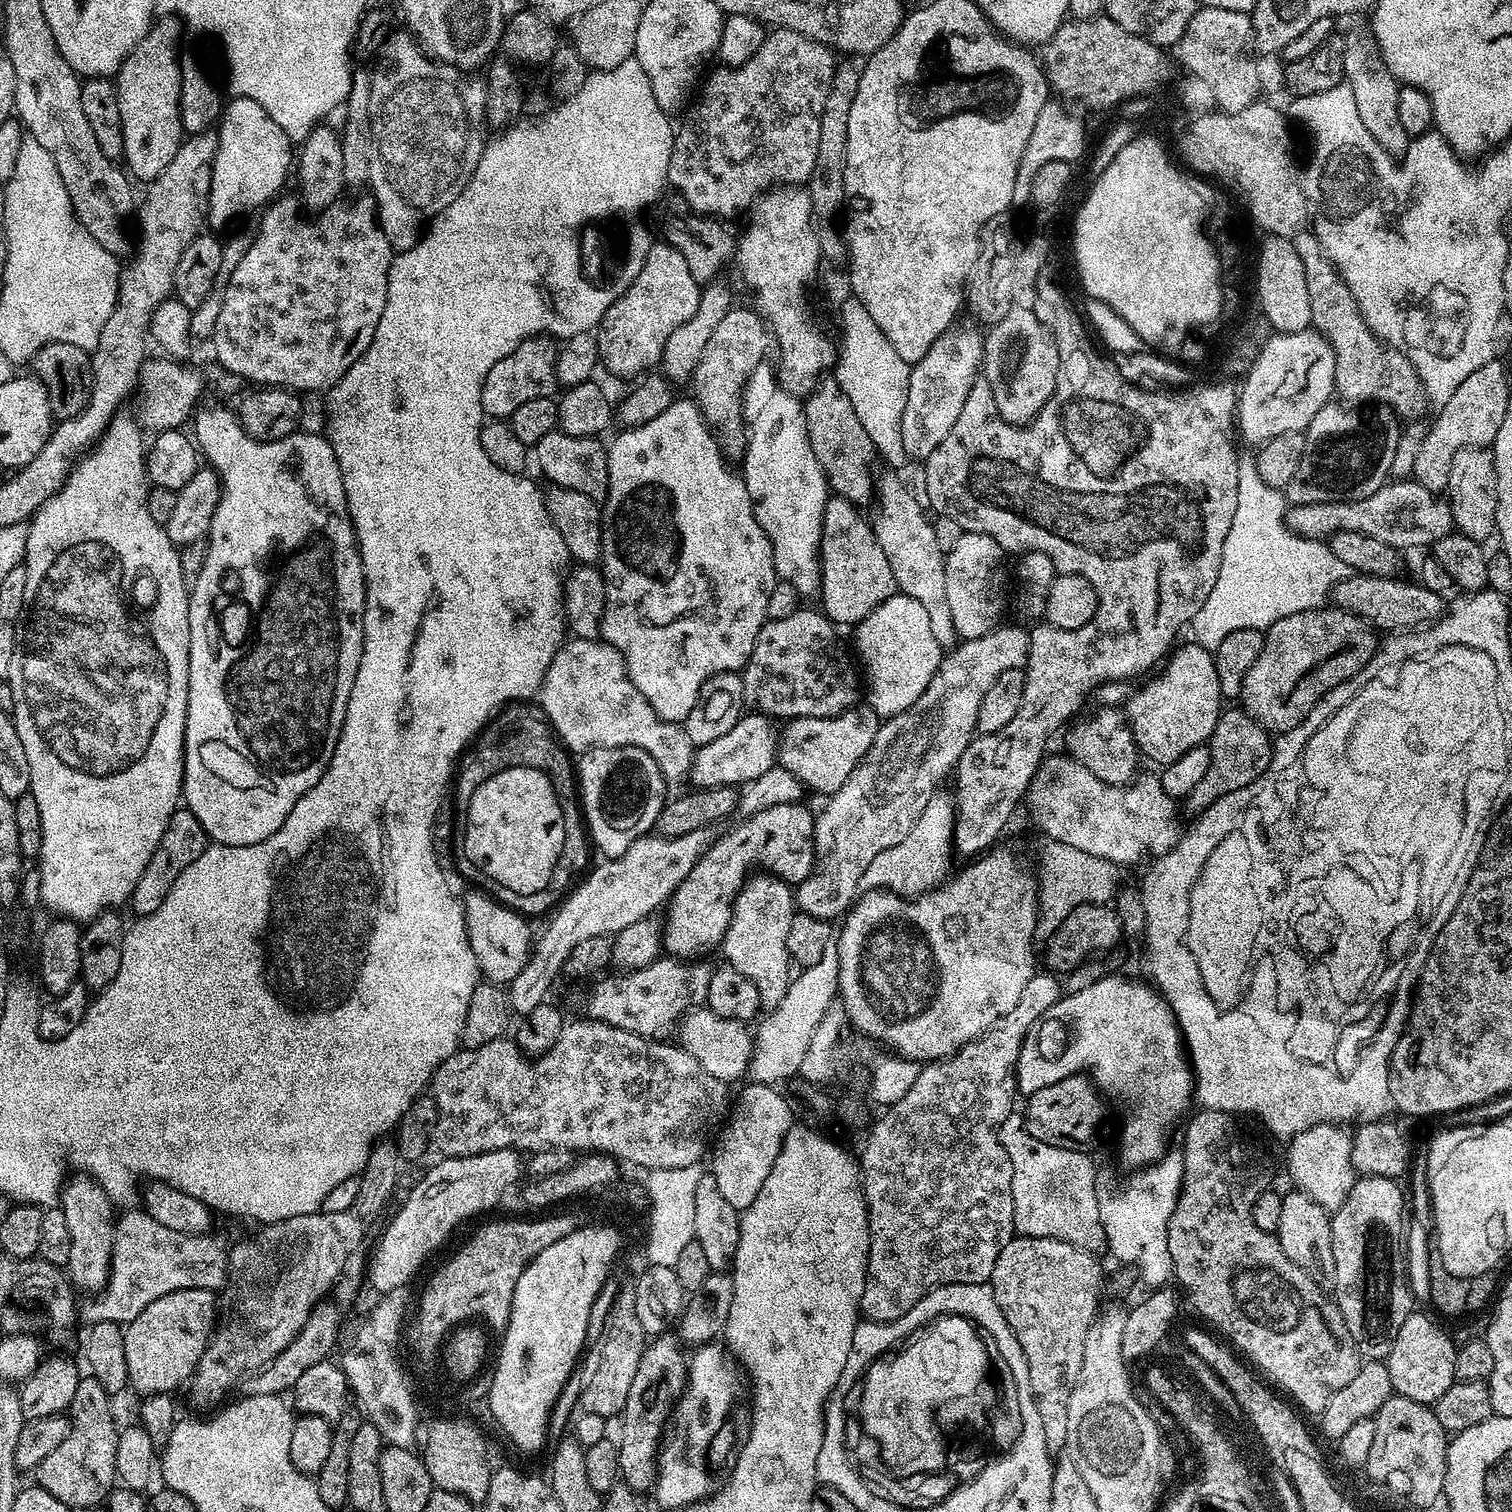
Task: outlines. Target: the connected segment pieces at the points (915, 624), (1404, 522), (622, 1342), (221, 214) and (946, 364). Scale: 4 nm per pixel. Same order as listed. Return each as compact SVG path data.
M897 594L879 604L865 620L855 625L854 632L860 660L868 671L867 703L876 711L877 716L897 716L899 712L905 712L914 706L914 702L918 702L920 695L930 686L930 678L934 678L942 659L942 649L930 630L930 618L926 615L926 609L919 602L914 602L914 598Z
M1415 478L1407 479L1393 479L1361 500L1343 500L1337 504L1297 504L1289 507L1286 512L1288 528L1308 540L1324 540L1340 531L1357 531L1358 534L1386 542L1387 546L1397 550L1427 549L1442 537L1453 535L1452 508L1447 499L1437 498Z
M632 1286L619 1289L606 1314L600 1335L587 1345L578 1372L581 1378L579 1407L584 1412L616 1418L624 1411L626 1394L630 1394L630 1382L634 1382L634 1373L638 1371L638 1362L646 1347L646 1334L642 1330L642 1321L638 1318L638 1306L634 1302L635 1293L635 1287Z
M236 96L235 98L229 99L225 103L223 113L218 121L218 135L216 137L216 156L212 159L212 185L210 186L210 194L208 195L208 211L206 213L206 220L209 225L213 224L214 227L220 228L223 224L228 224L231 222L235 216L240 216L243 212L252 212L257 208L257 210L263 209L265 205L277 199L280 187L284 184L284 179L288 176L288 171L290 173L294 168L294 144L289 140L286 133L283 132L282 127L278 126L277 122L274 122L270 118L270 114L258 105L257 102L252 101L248 97Z
M943 332L926 350L926 358L911 365L908 374L906 410L902 410L902 446L913 461L927 460L938 446L942 446L946 434L958 422L962 406L970 395L970 386L981 375L984 363L984 336L976 332Z

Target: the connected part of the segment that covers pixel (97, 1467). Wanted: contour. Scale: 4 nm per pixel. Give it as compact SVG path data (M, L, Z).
M91 1374L81 1375L70 1409L70 1434L51 1454L46 1454L34 1473L35 1483L46 1489L69 1510L103 1505L117 1483L115 1459L121 1429L112 1417L113 1397Z

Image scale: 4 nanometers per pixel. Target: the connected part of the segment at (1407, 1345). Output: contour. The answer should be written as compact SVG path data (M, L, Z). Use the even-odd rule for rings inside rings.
M1420 1310L1402 1322L1402 1330L1398 1330L1398 1338L1394 1338L1394 1350L1390 1350L1387 1366L1390 1370L1392 1391L1397 1396L1410 1398L1410 1402L1433 1405L1456 1380L1454 1362L1457 1345L1431 1320L1423 1316Z

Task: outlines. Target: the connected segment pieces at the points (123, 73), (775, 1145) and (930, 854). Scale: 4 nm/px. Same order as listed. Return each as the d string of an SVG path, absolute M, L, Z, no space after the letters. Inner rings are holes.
M171 14L161 17L124 59L124 65L114 77L123 124L124 164L137 181L145 182L159 179L184 140L180 116L181 70L176 52L182 24Z
M756 1081L748 1084L741 1090L736 1108L734 1104L710 1154L710 1175L715 1178L722 1198L739 1212L747 1209L757 1198L758 1191L761 1190L767 1175L773 1169L776 1157L781 1152L786 1134L794 1126L792 1108L778 1092L780 1090L777 1087Z
M937 790L926 802L926 810L918 814L918 822L914 822L914 830L898 842L898 846L890 846L890 850L882 850L870 866L866 866L866 874L860 879L861 889L887 890L905 898L923 896L925 892L945 883L949 875L948 863L954 857L952 831L956 825L956 805L953 797Z

